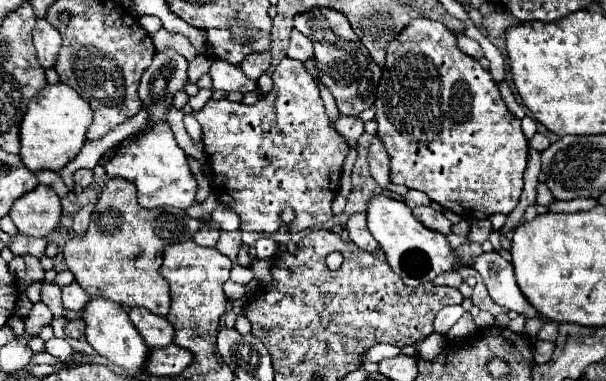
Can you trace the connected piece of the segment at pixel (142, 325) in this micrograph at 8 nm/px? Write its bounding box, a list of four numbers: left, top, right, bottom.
[127,308,175,348]

